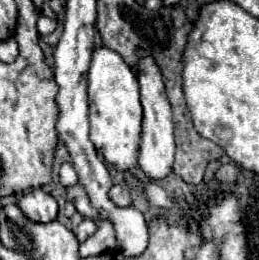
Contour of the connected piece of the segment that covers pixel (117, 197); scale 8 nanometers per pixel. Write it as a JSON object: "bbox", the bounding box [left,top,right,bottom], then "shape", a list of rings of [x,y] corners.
{"bbox":[107,185,131,207],"shape":[[[113,185],[107,195],[109,195],[109,199],[111,199],[117,207],[129,207],[129,205],[131,205],[129,189],[123,187],[123,185]]]}

